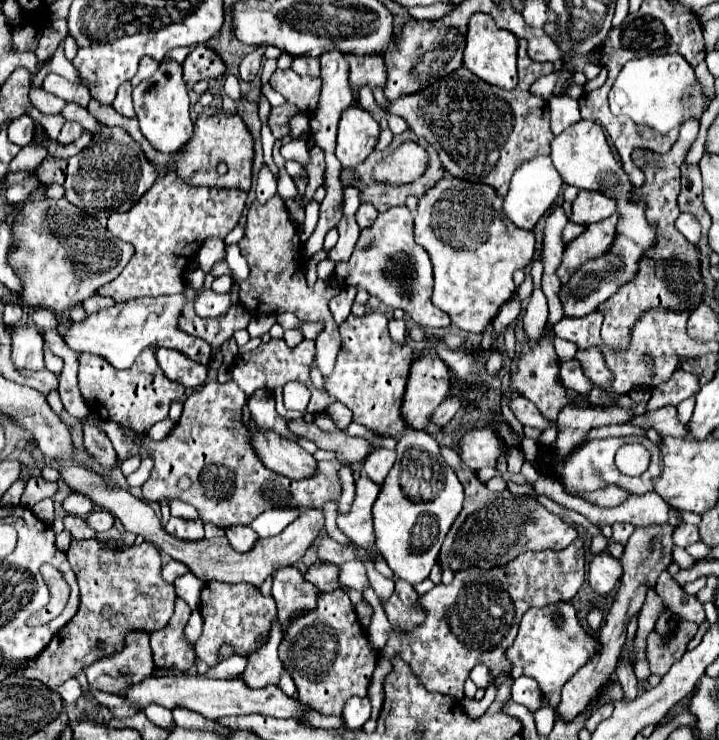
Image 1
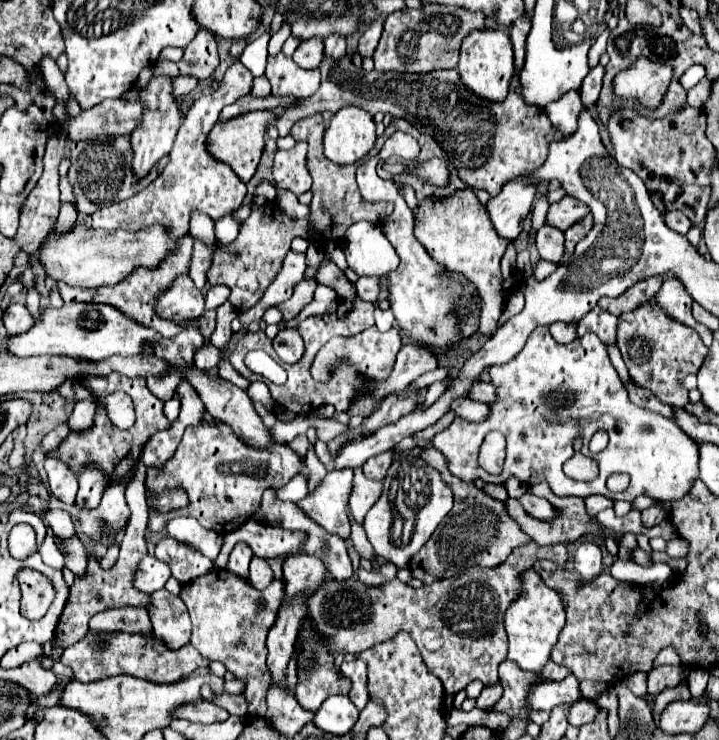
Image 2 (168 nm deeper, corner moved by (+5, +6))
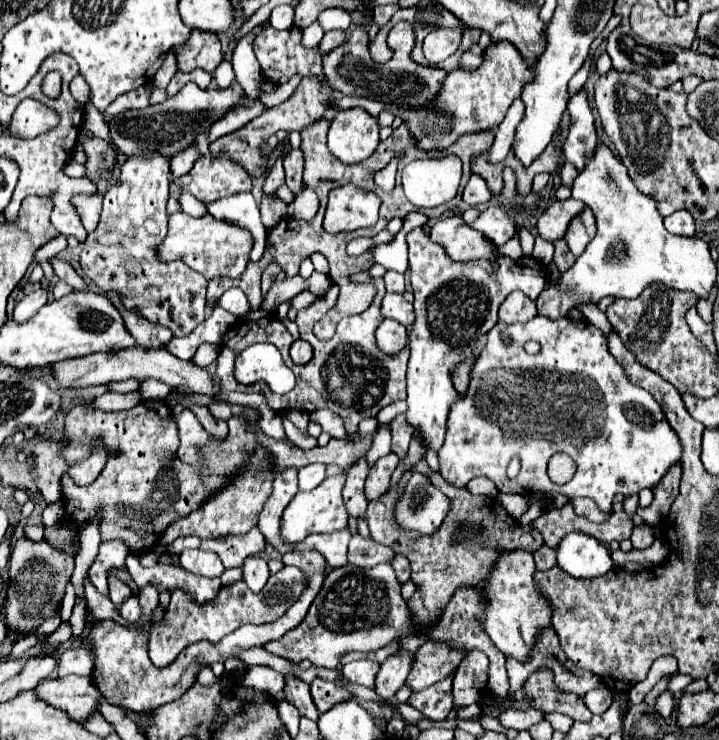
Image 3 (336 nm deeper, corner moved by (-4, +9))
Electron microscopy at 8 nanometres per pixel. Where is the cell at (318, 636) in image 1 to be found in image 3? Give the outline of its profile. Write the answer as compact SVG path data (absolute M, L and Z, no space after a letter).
M315 678L311 682L311 696L319 712L325 712L333 708L337 702L345 702L351 698L345 688L339 688L333 682L325 682L323 678Z

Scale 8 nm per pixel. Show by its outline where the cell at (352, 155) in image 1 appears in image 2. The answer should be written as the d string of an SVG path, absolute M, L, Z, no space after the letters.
M358 107L334 113L324 133L324 155L336 165L352 165L374 147L374 121Z

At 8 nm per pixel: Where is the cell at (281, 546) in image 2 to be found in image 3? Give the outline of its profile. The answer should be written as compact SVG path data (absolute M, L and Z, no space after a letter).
M253 526L247 534L229 534L215 540L203 540L201 548L217 552L225 568L239 568L249 554L265 550L265 536L257 530L257 526Z

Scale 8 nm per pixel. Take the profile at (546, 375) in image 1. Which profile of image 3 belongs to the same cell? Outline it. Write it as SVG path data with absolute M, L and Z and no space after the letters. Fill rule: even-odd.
M535 316L525 324L513 324L513 326L497 324L487 336L489 336L487 344L483 352L479 352L477 362L473 366L473 380L469 384L465 400L457 402L457 406L453 406L453 410L449 412L447 436L439 450L439 472L447 482L455 486L467 486L469 480L477 476L487 476L495 482L499 492L507 494L545 492L545 494L563 494L567 498L589 496L597 502L601 510L611 510L611 500L615 494L621 492L623 496L631 496L643 488L653 488L669 472L671 466L681 462L683 456L681 440L667 422L661 406L651 398L651 394L647 394L639 386L629 384L629 380L623 374L623 368L609 352L607 338L599 328L595 328L587 320L571 324L571 320L567 318L549 320ZM503 332L509 336L511 340L509 344L503 342L501 338ZM531 340L541 344L539 354L525 352L523 346ZM597 390L601 390L601 394L609 394L609 418L605 418L603 430L601 430L601 410L605 410L605 406L601 406L601 394L597 394ZM555 452L569 454L577 464L573 480L563 486L553 484L547 476L547 462ZM513 458L521 460L521 472L515 480L509 480L505 472Z

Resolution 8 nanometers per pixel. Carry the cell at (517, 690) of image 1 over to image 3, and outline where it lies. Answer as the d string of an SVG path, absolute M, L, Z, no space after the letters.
M597 688L597 690L591 690L583 696L587 708L593 712L593 714L603 714L611 702L613 702L613 694L609 688Z

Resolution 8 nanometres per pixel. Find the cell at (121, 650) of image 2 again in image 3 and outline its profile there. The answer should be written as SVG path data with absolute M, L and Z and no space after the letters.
M289 552L283 556L283 564L297 566L303 572L303 576L307 578L307 586L301 592L299 600L279 620L269 622L269 624L259 624L259 626L245 624L245 626L237 628L235 632L227 634L217 644L213 644L209 640L195 642L195 644L187 646L185 650L181 650L181 654L169 666L163 666L163 668L157 668L149 658L147 646L149 646L149 636L151 636L151 626L153 626L151 622L133 626L133 628L121 626L119 622L113 622L113 620L97 622L91 628L91 632L83 638L83 642L93 652L93 658L95 658L93 680L97 684L97 688L101 690L101 694L107 698L107 702L121 706L125 710L155 710L167 702L181 698L185 694L185 690L189 690L189 686L195 684L197 674L203 666L211 666L213 662L225 662L253 646L265 646L267 642L279 640L285 632L299 626L303 622L311 602L315 600L315 596L319 594L319 590L323 586L323 580L327 576L327 562L317 552Z

